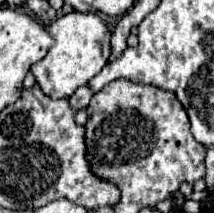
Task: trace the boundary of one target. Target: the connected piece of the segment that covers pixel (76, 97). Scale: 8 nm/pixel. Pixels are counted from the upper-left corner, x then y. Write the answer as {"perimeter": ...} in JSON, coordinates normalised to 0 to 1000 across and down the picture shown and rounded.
{"perimeter":[[[379,404],[332,460],[322,460],[322,488],[332,488],[332,507],[350,516],[350,526],[369,526],[369,516],[388,516],[407,488],[416,488],[416,469],[425,469],[425,423],[416,423],[416,404]]]}

